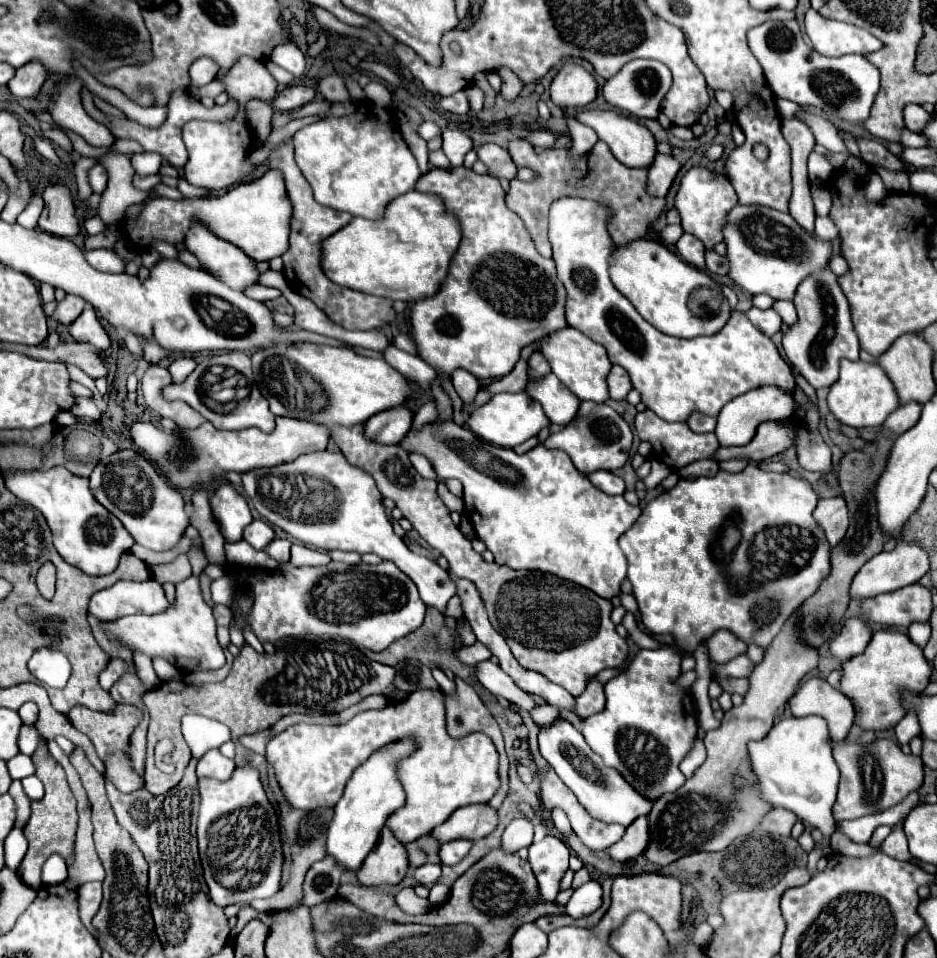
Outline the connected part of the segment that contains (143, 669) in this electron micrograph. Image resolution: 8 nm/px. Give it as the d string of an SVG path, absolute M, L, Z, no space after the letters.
M135 656L135 665L137 667L137 676L140 678L147 690L152 690L160 683L153 669L152 661L147 656Z

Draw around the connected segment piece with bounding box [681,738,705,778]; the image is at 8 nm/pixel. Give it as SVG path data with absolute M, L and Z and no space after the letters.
M697 738L695 744L693 744L693 748L687 752L687 756L685 756L683 762L681 762L681 772L689 778L689 776L703 764L703 760L705 760L705 746L703 746L703 742Z

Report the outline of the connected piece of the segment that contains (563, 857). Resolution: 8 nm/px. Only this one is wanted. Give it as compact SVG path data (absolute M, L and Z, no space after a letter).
M545 836L541 842L533 842L529 846L529 864L531 864L531 870L539 884L539 900L541 902L547 904L547 902L555 900L555 896L559 892L559 880L561 880L563 872L569 868L569 856L571 856L569 848L557 836Z

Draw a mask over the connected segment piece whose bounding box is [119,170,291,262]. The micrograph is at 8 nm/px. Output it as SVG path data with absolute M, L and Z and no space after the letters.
M269 170L257 180L239 182L223 196L197 198L197 200L185 198L181 202L175 202L169 198L149 200L143 204L137 218L125 218L125 222L119 224L119 232L137 248L147 248L151 246L153 240L165 240L175 246L183 242L191 224L199 222L199 224L205 224L211 230L211 234L215 234L217 238L237 246L255 262L261 262L261 260L271 260L275 256L281 256L289 248L289 242L287 242L289 216L291 216L291 204L285 192L281 172Z

